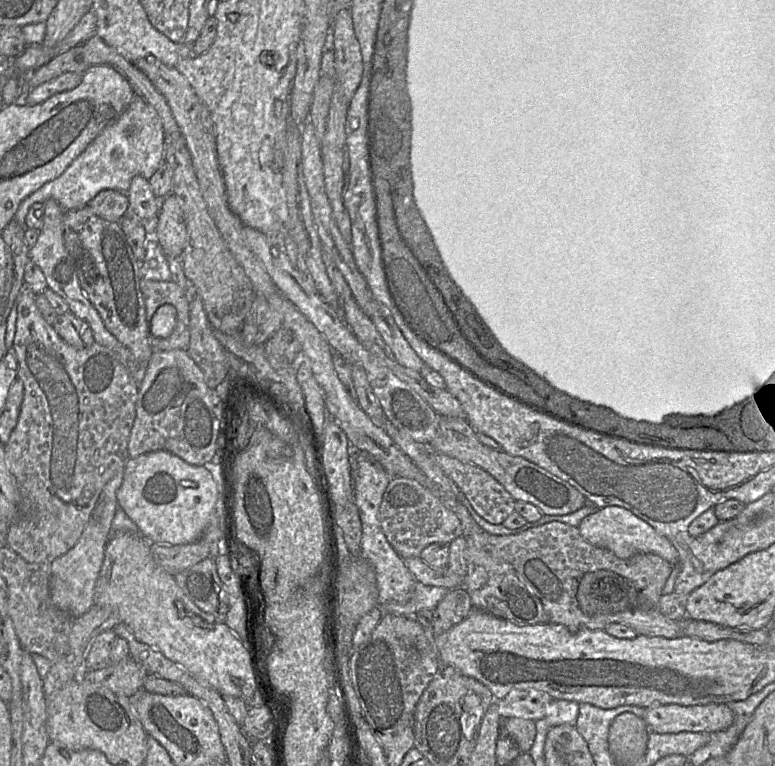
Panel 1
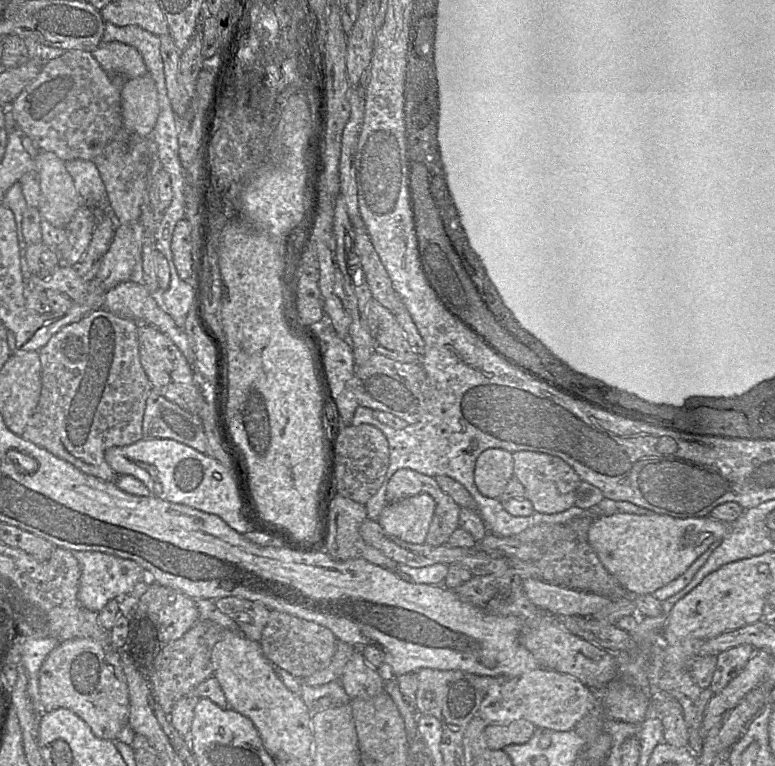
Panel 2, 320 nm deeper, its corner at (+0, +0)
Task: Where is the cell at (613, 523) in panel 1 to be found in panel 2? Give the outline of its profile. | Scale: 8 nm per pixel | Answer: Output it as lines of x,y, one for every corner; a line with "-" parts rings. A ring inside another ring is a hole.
622,513
595,519
588,542
624,589
635,594
654,594
684,574
713,543
724,539
729,526
709,516
679,519
657,513

